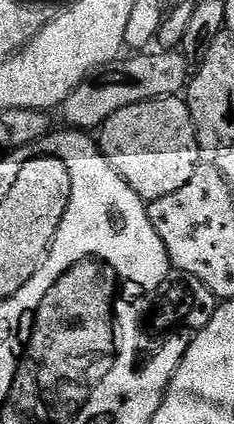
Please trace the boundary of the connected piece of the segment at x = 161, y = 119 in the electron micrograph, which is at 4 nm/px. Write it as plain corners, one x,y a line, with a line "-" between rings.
181,96
123,106
123,110
111,114
101,125
99,147
119,178
146,202
167,198
167,194
175,194
175,190
187,186
199,166
197,159
203,156
193,133
191,110

